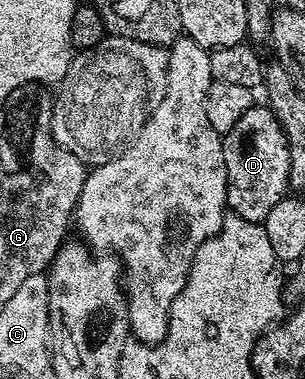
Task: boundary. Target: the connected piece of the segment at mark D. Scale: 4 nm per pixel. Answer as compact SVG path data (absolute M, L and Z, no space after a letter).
M252 105L248 111L241 113L237 125L222 136L225 153L225 169L227 170L227 206L234 214L240 215L250 223L262 223L267 218L269 209L277 205L289 191L289 145L287 134L279 124L278 117L270 106Z

